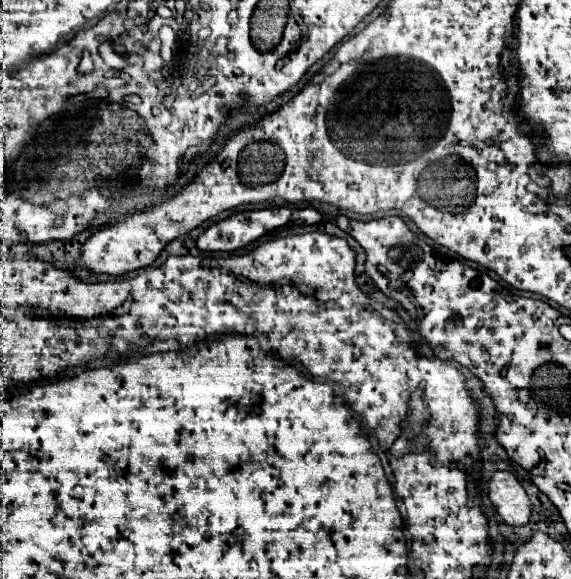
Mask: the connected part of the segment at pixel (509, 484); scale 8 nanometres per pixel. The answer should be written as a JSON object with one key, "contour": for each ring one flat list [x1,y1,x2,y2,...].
{"contour":[[496,472,490,482,490,500,494,502,498,514,510,526,524,526,530,522,532,502,520,484,520,480,510,472]]}

